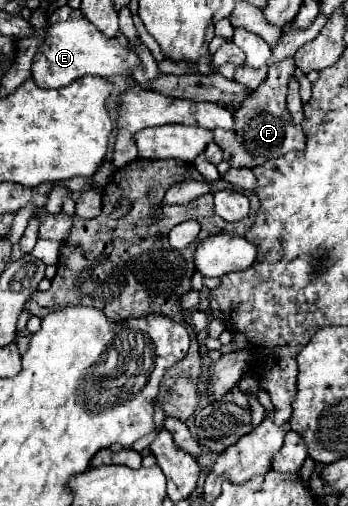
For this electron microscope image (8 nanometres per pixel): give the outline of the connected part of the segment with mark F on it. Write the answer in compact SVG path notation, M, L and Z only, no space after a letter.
M285 59L281 63L273 63L265 81L255 89L255 93L235 111L235 129L225 133L215 133L215 143L223 149L223 159L231 167L257 167L269 159L277 159L289 151L305 149L305 133L301 127L293 127L289 119L289 111L285 107L287 83L295 73L295 61Z

